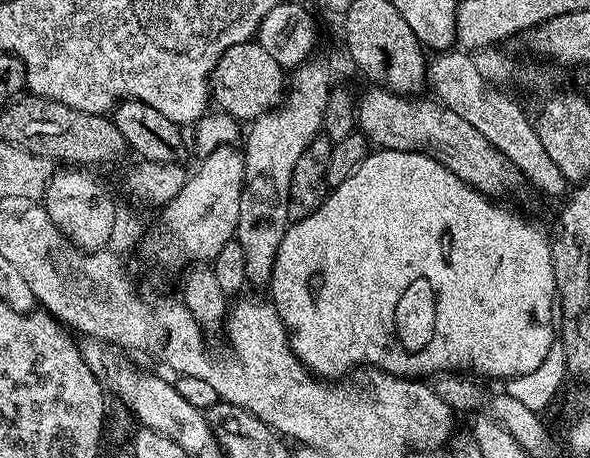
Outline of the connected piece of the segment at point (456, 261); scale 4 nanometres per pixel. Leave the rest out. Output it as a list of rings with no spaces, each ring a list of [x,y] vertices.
[[[391,149],[371,152],[355,167],[354,173],[346,182],[332,189],[332,195],[327,196],[318,208],[322,213],[322,253],[298,253],[298,241],[302,241],[302,233],[286,233],[284,239],[280,239],[268,282],[269,300],[287,327],[290,346],[299,361],[315,377],[342,379],[346,372],[349,374],[359,367],[373,367],[394,377],[411,379],[425,378],[425,373],[437,375],[467,371],[466,369],[471,369],[471,374],[479,373],[482,377],[509,379],[537,374],[541,370],[546,358],[551,356],[550,348],[554,341],[556,345],[556,290],[550,241],[542,234],[540,226],[533,225],[528,218],[521,217],[502,205],[494,205],[498,203],[486,194],[478,193],[471,185],[465,185],[459,177],[452,175],[452,171],[448,171],[448,167],[423,153],[405,153]]]

